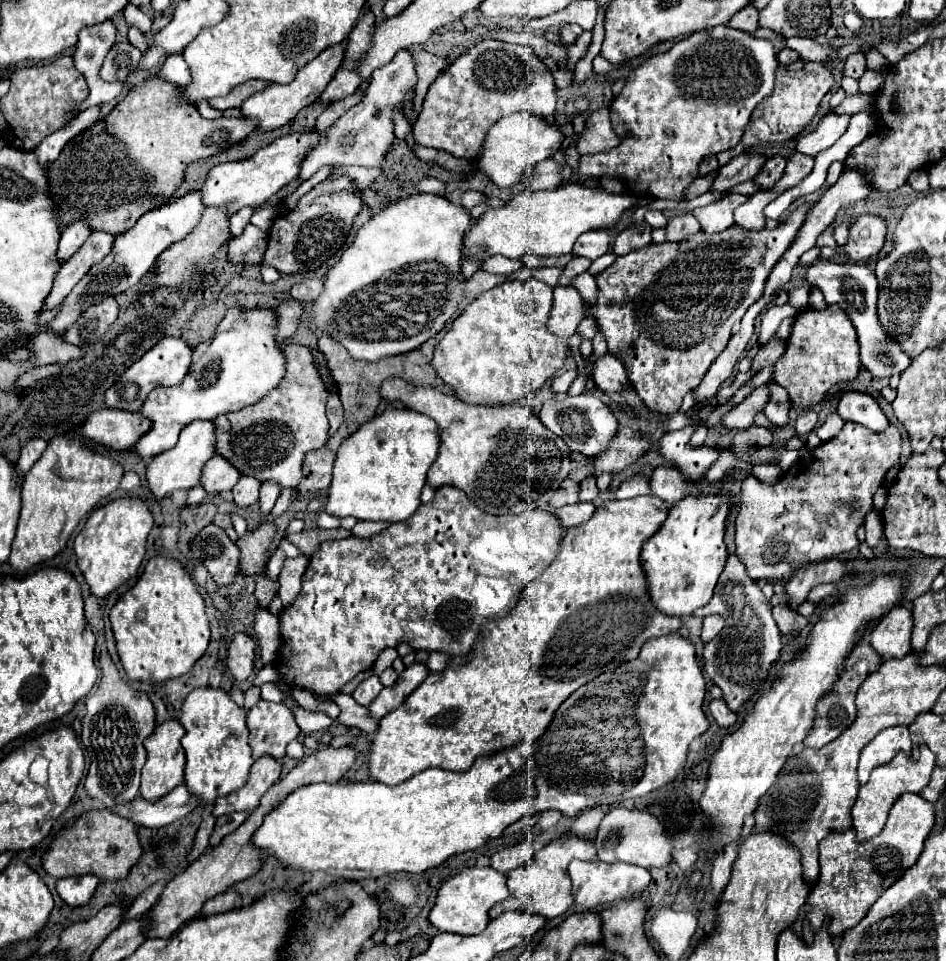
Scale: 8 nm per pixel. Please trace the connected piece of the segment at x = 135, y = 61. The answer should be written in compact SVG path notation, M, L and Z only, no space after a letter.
M129 41L115 43L105 57L101 67L101 79L105 81L127 81L139 67L141 51L135 49Z

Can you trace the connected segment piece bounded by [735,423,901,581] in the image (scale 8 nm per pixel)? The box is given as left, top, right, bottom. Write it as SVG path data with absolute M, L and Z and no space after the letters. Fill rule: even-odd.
M845 423L837 437L817 449L811 449L807 457L797 461L773 487L749 475L743 481L741 509L735 519L735 553L737 557L741 557L747 575L753 577L753 581L783 579L785 575L801 569L807 563L831 559L839 553L855 549L859 545L855 533L865 523L865 517L873 511L873 495L881 487L887 471L899 461L899 453L901 433L895 425L889 425L885 433L873 433L863 425Z

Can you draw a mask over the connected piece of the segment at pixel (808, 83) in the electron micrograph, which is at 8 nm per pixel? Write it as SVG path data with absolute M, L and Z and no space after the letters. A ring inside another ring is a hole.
M797 61L789 67L781 67L777 73L777 85L775 85L773 93L755 109L741 143L749 145L749 147L757 147L757 145L763 145L769 141L779 143L779 141L797 139L805 129L809 129L813 117L817 115L821 99L835 85L837 73L839 73L839 69L833 63Z

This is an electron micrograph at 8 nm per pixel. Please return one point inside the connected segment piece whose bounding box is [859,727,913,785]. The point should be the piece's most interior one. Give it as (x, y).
(888, 743)

